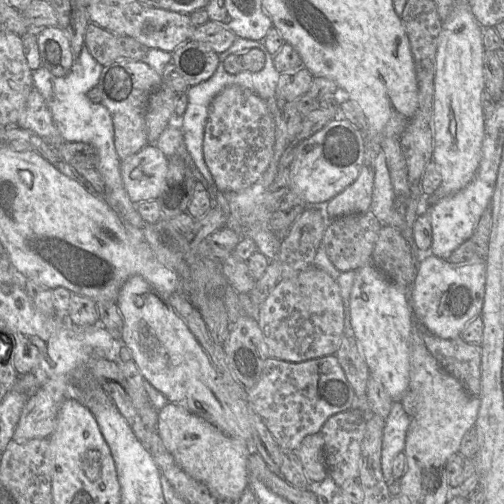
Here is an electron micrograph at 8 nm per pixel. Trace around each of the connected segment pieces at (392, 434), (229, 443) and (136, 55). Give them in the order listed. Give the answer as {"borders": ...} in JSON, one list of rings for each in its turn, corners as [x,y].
{"borders":[[[[393,401],[383,430],[381,468],[387,485],[399,481],[393,477],[394,458],[405,449],[411,418],[405,413],[401,401]]],[[[168,402],[158,412],[158,434],[176,463],[207,486],[219,500],[237,500],[249,485],[247,460],[253,451],[246,442],[232,438],[183,406]]],[[[92,22],[87,25],[84,45],[102,66],[115,60],[143,61],[149,50],[132,37],[113,33]]]]}

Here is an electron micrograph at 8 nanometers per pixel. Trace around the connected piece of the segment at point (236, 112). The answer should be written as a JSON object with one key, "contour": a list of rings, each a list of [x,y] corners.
{"contour":[[[238,85],[224,88],[212,101],[205,124],[203,155],[221,193],[237,192],[259,180],[268,168],[275,143],[275,123],[266,102]]]}

